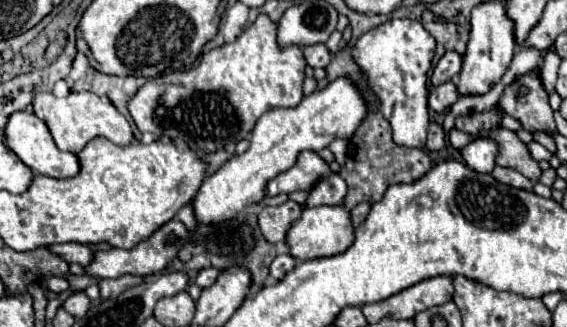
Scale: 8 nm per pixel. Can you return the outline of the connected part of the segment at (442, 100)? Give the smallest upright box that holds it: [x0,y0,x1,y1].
[428,82,458,112]

